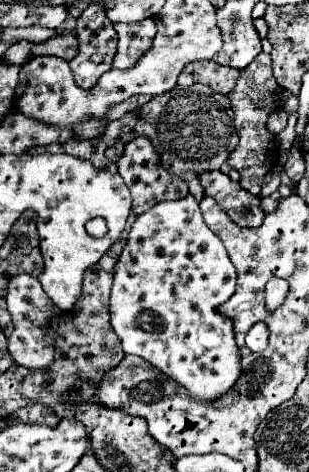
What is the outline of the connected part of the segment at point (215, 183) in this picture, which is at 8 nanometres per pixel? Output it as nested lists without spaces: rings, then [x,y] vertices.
[[[205,171],[199,175],[205,195],[213,197],[219,207],[241,227],[259,227],[263,223],[261,197],[251,195],[239,183],[233,183],[221,171]]]

